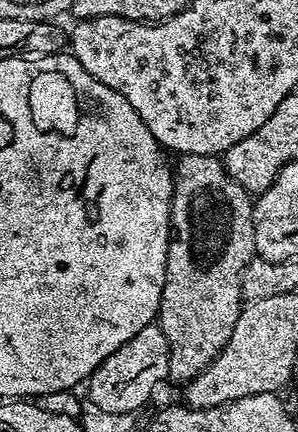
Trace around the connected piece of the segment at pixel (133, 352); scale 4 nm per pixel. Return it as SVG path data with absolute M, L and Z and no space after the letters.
M154 323L143 327L143 330L139 331L138 335L133 336L127 343L123 343L123 346L119 347L117 351L113 351L111 355L92 372L89 376L89 380L85 383L85 388L87 388L87 394L85 395L89 401L96 404L98 408L106 410L106 412L136 414L150 399L151 395L162 381L164 383L168 378L169 369L170 344L167 343L167 337L161 327Z

